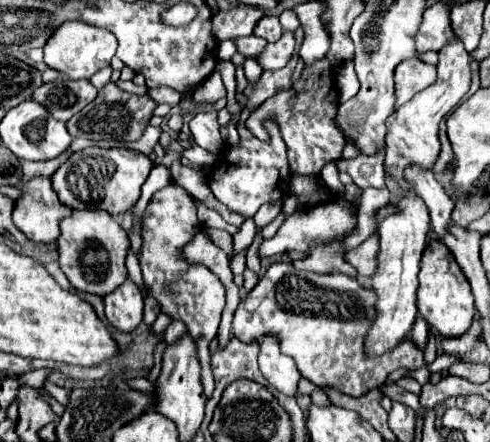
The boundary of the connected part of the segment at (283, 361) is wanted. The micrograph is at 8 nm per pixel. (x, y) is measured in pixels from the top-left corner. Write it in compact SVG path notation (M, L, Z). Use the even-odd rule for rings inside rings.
M266 335L260 341L260 371L270 385L286 395L296 395L296 385L300 381L300 371L292 357L280 351L280 341L276 335Z

